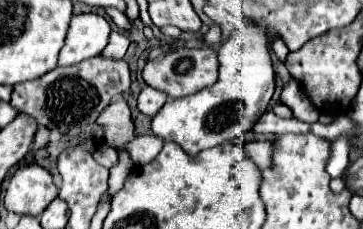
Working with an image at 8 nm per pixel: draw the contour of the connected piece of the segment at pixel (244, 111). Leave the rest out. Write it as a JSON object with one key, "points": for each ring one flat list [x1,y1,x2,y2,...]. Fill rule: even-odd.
{"points":[[241,18,241,21,248,22,237,27,238,30,218,48,220,78,216,84,192,96,168,100,152,118,152,134,160,136,164,142,176,142,188,156,196,156,206,148,220,146,252,132,254,124,268,110,276,88,270,46,280,38,280,34,274,28,252,24,246,18]]}

